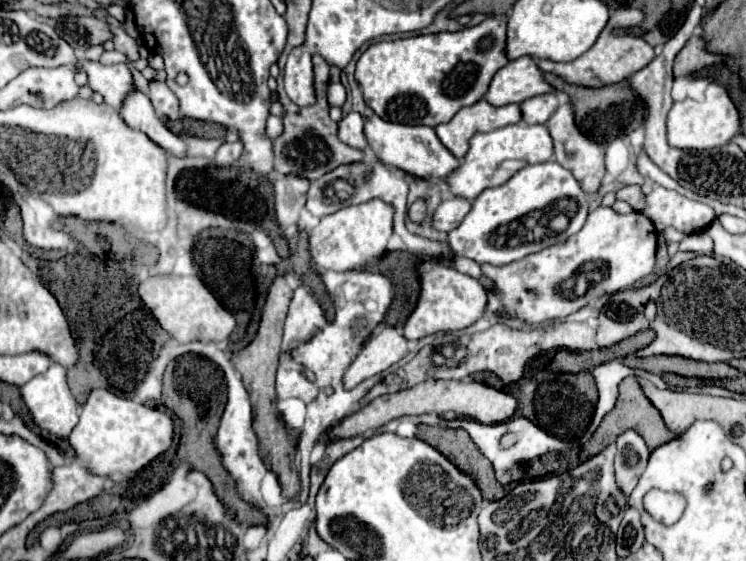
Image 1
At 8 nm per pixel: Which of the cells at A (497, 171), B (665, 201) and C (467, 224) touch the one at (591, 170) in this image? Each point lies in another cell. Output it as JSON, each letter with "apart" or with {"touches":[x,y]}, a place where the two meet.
{"A":{"touches":[551,139]},"B":"apart","C":{"touches":[573,175]}}

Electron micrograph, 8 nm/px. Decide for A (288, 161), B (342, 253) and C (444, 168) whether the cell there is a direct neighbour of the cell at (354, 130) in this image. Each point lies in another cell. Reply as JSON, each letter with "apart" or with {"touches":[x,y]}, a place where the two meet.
{"A":{"touches":[345,142]},"B":"apart","C":{"touches":[365,134]}}

